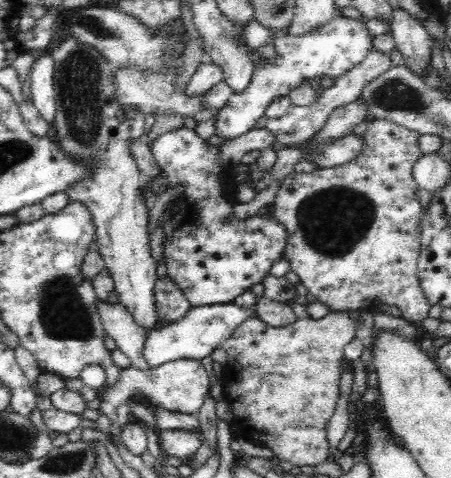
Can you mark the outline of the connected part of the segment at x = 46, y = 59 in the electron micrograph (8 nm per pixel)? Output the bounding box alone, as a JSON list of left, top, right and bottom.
[31,51,56,127]

